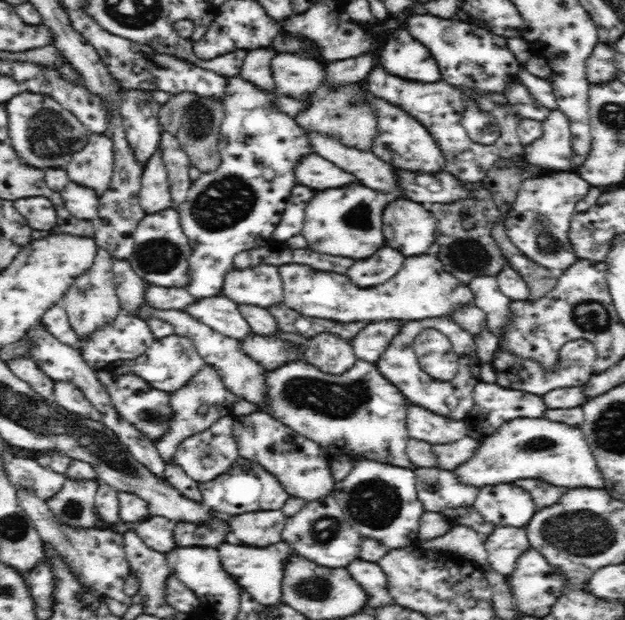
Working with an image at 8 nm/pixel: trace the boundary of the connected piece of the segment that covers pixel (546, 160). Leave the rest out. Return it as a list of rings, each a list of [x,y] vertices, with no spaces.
[[[559,109],[550,110],[542,126],[542,136],[530,145],[524,145],[525,160],[549,171],[577,171],[579,167],[571,167],[570,120]]]

